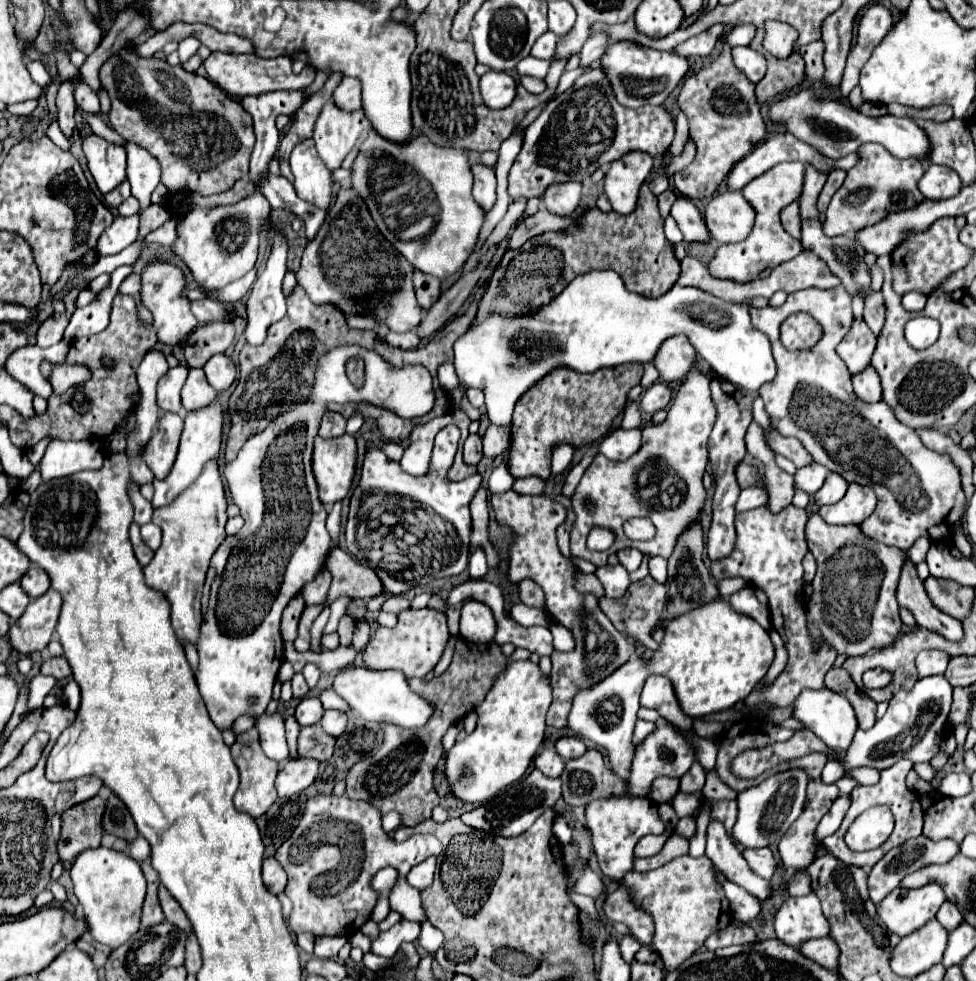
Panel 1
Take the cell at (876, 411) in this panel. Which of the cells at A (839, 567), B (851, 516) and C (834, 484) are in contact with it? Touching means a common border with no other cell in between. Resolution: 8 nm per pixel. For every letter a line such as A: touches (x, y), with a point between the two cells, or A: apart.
A: touches (879, 542)
B: touches (875, 495)
C: touches (840, 474)

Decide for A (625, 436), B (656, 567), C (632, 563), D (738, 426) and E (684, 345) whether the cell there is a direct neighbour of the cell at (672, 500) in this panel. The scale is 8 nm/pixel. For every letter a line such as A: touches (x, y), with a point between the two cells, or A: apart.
A: touches (626, 459)
B: touches (660, 556)
C: touches (631, 547)
D: touches (712, 425)
E: touches (687, 374)

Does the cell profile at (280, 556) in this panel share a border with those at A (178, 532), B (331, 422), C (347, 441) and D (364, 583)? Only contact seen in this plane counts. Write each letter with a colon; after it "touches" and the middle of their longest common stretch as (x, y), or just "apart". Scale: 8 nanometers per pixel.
A: touches (215, 552)
B: touches (320, 420)
C: touches (313, 474)
D: touches (327, 557)

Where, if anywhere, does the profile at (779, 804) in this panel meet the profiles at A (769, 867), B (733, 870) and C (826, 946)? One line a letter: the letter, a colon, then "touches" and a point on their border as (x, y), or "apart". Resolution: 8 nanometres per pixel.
A: touches (756, 848)
B: touches (734, 842)
C: apart

